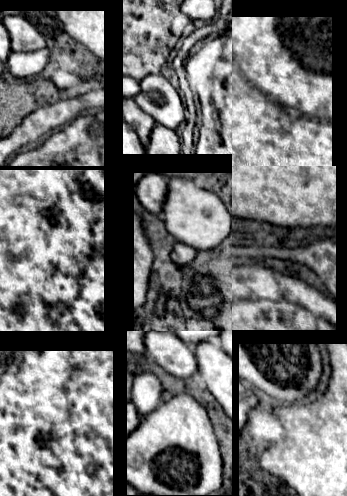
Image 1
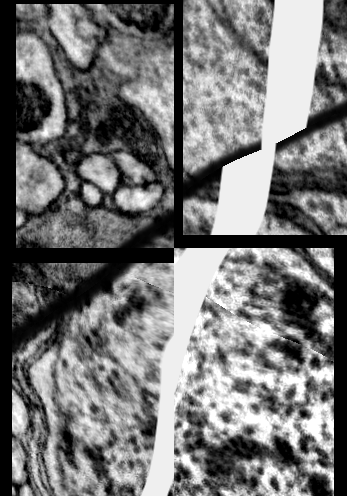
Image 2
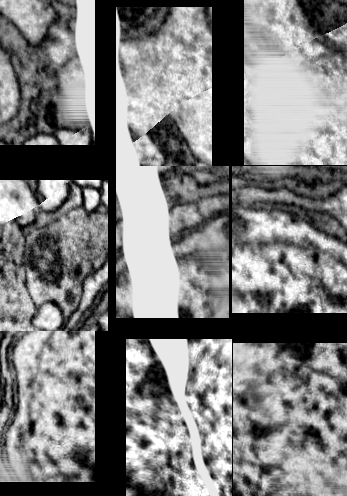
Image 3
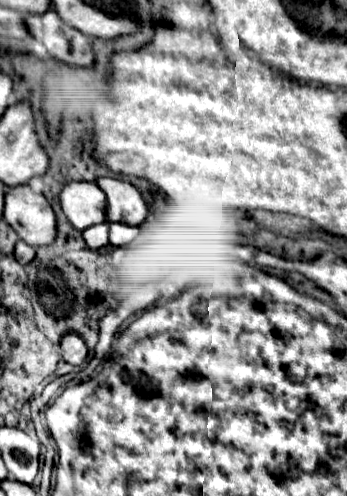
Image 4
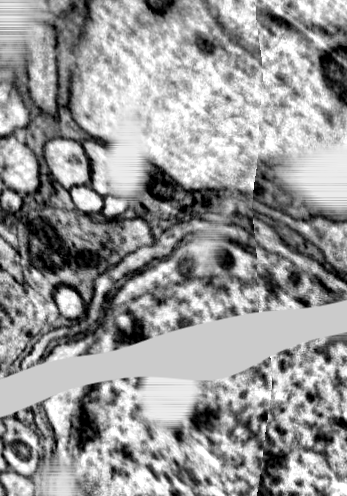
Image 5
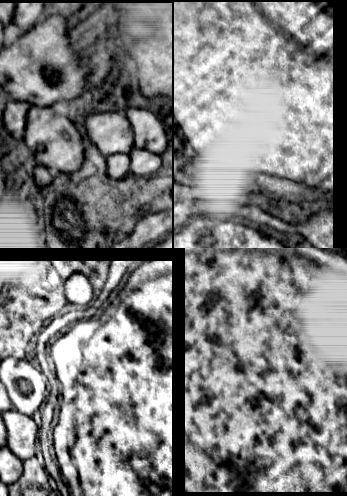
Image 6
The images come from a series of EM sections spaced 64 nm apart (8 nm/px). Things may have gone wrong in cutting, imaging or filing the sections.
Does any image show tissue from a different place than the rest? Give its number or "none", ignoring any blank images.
none

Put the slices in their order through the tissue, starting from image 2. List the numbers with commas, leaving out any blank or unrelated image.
2, 1, 3, 6, 4, 5

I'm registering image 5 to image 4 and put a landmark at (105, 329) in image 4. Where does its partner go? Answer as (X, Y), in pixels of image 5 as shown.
(96, 289)

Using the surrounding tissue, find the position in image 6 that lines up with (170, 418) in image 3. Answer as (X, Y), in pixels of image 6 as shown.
(158, 406)

